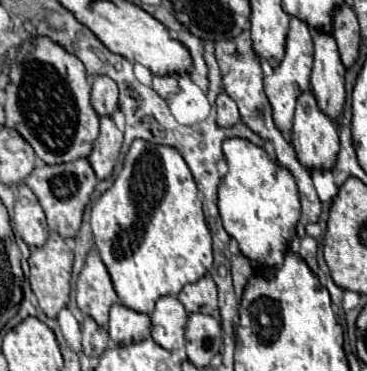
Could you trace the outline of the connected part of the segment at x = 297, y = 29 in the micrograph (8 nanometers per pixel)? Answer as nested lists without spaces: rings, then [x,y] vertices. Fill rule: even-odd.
[[[291,19],[289,33],[287,33],[287,45],[285,45],[285,59],[281,61],[279,67],[271,71],[271,75],[265,75],[265,95],[269,99],[271,111],[273,111],[273,123],[279,131],[291,131],[293,123],[293,113],[295,113],[295,103],[297,103],[297,93],[305,93],[311,89],[311,65],[313,65],[313,39],[309,27],[299,21]]]

